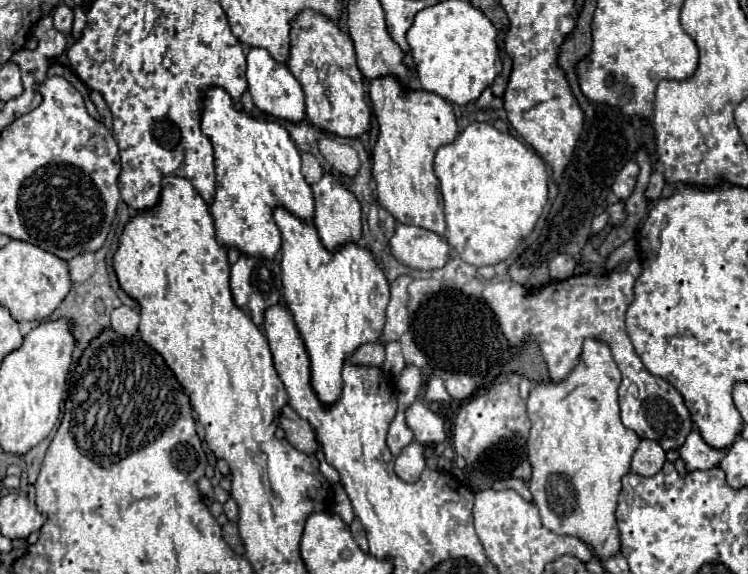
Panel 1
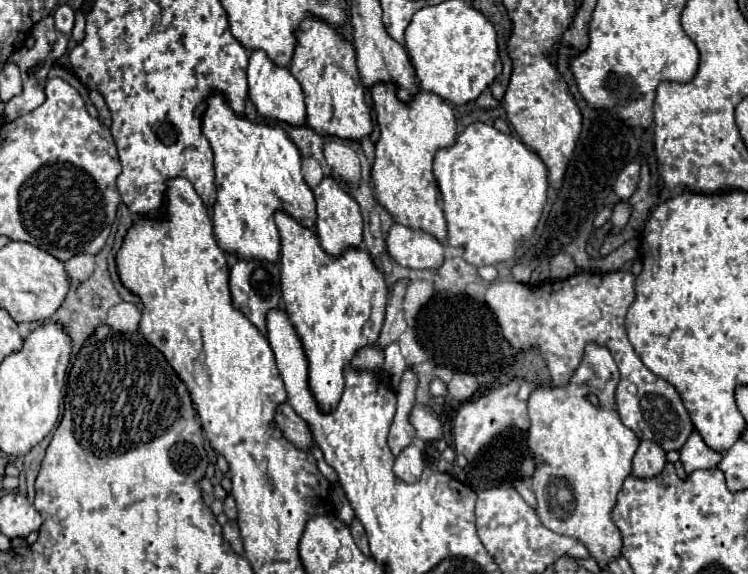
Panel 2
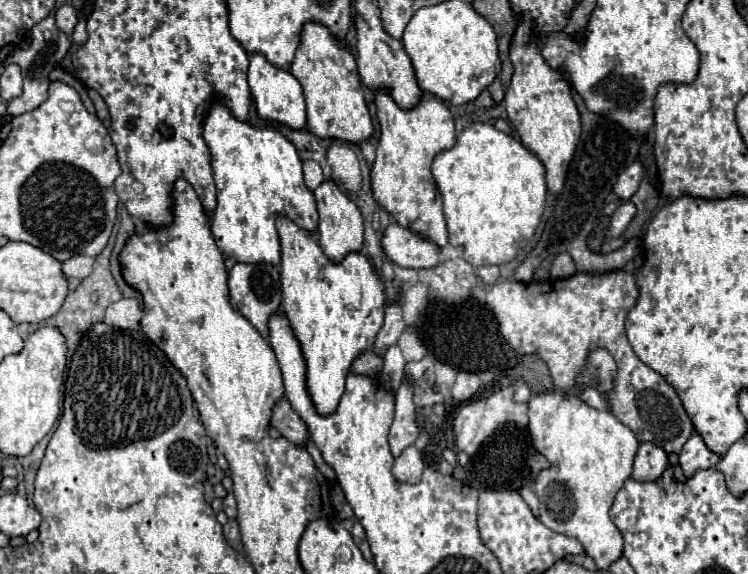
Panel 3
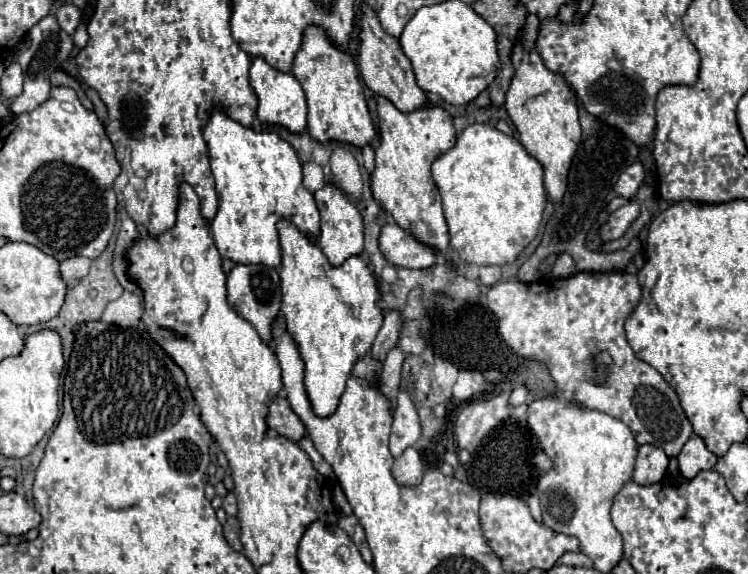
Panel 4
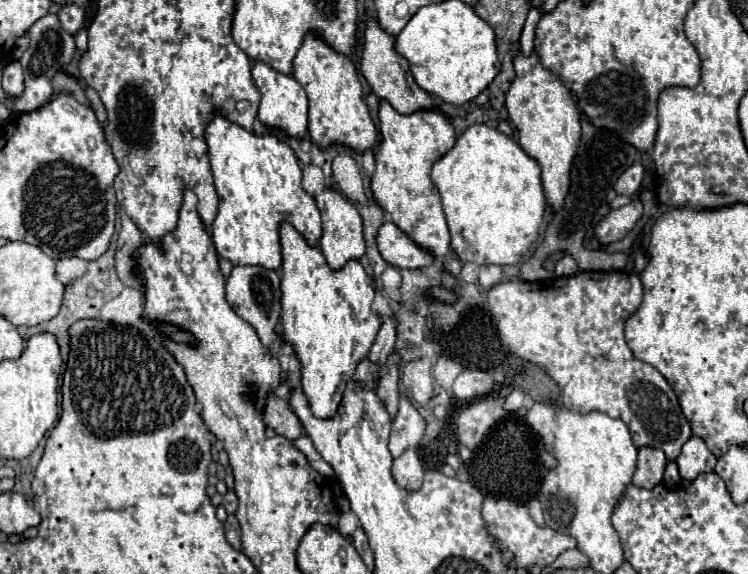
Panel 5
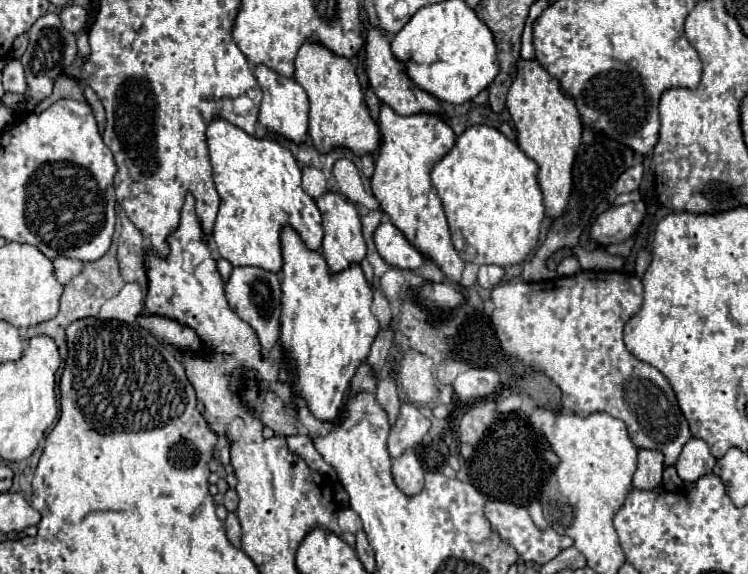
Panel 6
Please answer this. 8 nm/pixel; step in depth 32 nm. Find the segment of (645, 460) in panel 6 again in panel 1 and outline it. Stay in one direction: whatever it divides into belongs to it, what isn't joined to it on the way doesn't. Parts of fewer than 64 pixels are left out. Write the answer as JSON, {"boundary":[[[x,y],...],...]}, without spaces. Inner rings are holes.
{"boundary":[[[642,440],[632,456],[632,472],[640,476],[654,476],[662,470],[666,452],[654,440]]]}

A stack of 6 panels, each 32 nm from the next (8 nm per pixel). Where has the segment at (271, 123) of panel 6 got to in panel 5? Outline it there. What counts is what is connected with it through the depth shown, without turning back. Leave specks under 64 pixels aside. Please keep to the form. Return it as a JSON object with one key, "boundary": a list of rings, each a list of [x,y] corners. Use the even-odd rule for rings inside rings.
{"boundary":[[[256,62],[252,68],[252,78],[262,94],[260,100],[260,108],[258,108],[258,120],[264,126],[270,128],[280,128],[286,132],[286,136],[290,138],[298,138],[306,136],[306,128],[308,128],[308,98],[304,88],[296,82],[296,78],[292,76],[284,76],[276,70],[272,70],[270,66],[266,66],[264,62]]]}

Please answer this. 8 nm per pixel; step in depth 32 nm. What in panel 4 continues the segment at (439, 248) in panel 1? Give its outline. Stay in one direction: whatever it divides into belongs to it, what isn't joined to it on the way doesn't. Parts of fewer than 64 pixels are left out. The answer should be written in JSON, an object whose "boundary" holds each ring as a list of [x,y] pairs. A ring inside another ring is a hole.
{"boundary":[[[384,224],[380,230],[380,252],[384,258],[400,268],[430,268],[436,262],[436,252],[418,242],[398,224]]]}

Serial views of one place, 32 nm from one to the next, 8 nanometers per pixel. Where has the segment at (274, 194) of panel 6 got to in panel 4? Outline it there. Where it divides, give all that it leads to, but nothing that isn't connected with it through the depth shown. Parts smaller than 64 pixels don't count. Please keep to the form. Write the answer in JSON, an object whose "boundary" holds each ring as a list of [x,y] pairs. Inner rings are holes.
{"boundary":[[[214,110],[204,128],[204,140],[210,150],[210,164],[220,198],[218,214],[210,224],[210,232],[222,258],[230,258],[234,264],[264,264],[268,268],[280,266],[280,242],[276,230],[278,220],[290,220],[310,240],[318,238],[320,214],[314,196],[302,186],[302,164],[286,140],[282,140],[276,132],[254,132],[252,128],[232,122],[222,110]]]}

